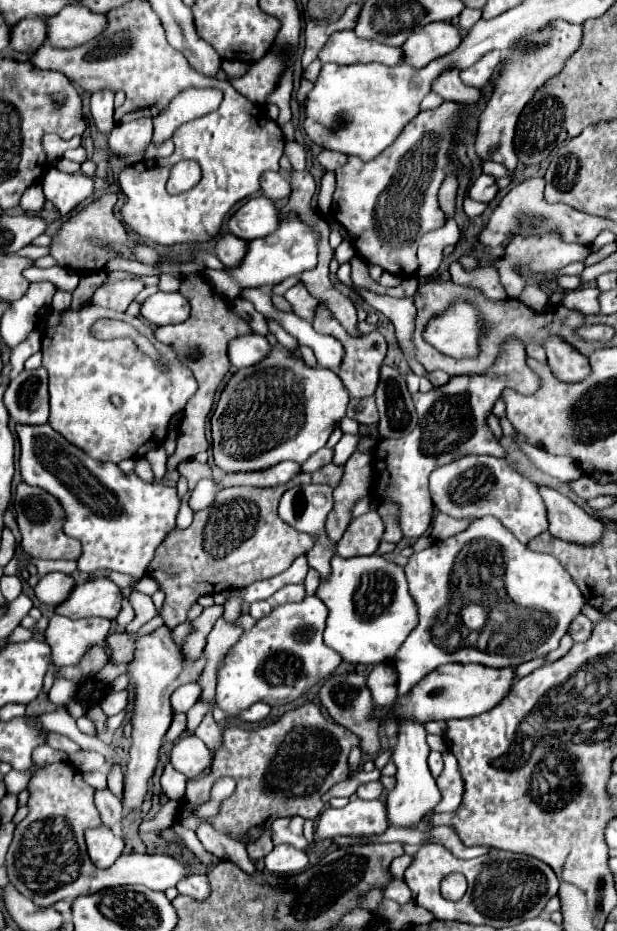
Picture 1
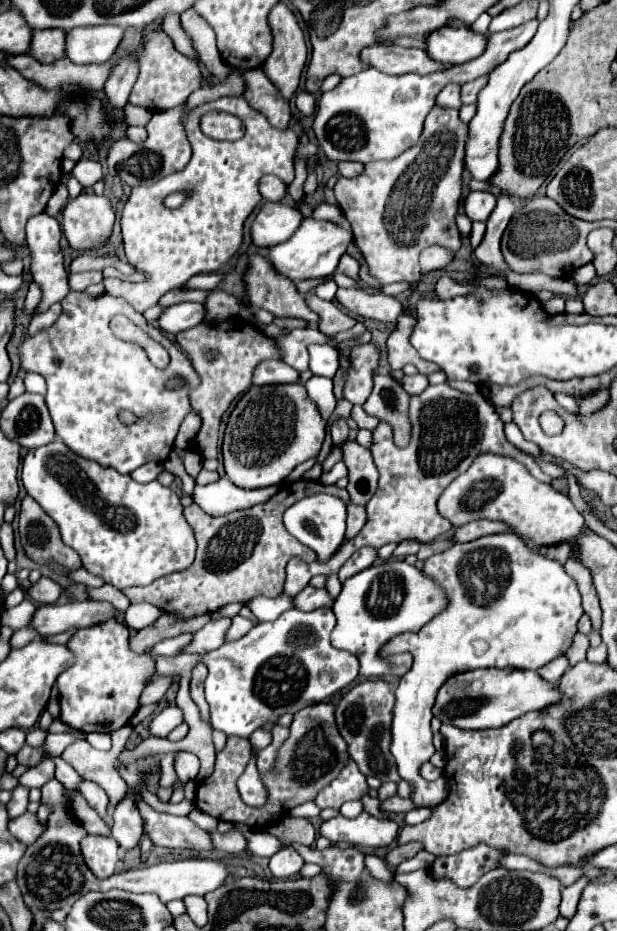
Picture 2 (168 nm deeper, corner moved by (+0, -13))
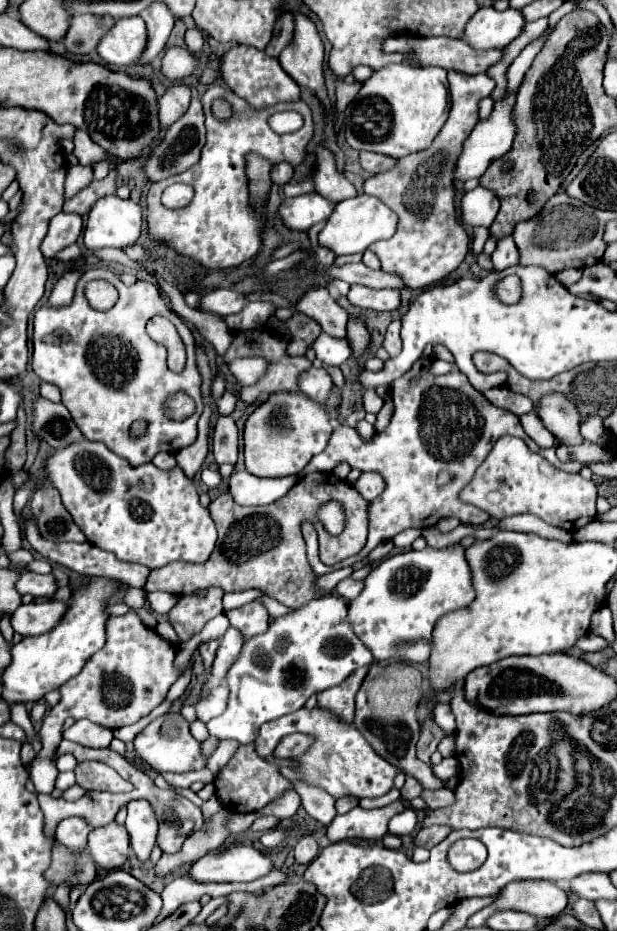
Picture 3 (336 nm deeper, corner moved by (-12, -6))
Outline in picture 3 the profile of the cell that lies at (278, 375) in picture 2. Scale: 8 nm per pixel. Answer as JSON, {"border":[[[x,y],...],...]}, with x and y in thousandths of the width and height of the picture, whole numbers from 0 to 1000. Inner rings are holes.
{"border":[[[504,394],[501,398],[494,398],[494,401],[485,405],[481,414],[485,414],[485,420],[488,420],[488,422],[494,420],[494,424],[501,424],[504,429],[511,429],[511,431],[517,431],[517,433],[527,433],[533,420],[536,420],[536,416],[540,416],[540,409],[536,409],[536,405],[530,403],[527,396]]]}

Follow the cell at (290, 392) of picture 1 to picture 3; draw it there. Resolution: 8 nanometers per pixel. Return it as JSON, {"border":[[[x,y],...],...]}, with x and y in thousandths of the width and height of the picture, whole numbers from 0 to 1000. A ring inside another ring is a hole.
{"border":[[[449,420],[433,426],[397,452],[397,504],[413,512],[465,512],[481,510],[491,502],[520,487],[540,459],[520,433],[485,420]]]}

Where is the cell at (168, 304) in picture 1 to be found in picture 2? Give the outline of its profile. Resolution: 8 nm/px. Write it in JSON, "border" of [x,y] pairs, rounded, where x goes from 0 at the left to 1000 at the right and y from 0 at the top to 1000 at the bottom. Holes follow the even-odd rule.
{"border":[[[293,324],[284,329],[274,329],[258,339],[258,350],[267,357],[287,359],[297,354],[306,354],[319,348],[326,348],[332,342],[332,329],[316,324]]]}

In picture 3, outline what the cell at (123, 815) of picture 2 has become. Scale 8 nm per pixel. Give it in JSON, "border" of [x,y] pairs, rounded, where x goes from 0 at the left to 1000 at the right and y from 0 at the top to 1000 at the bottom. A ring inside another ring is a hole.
{"border":[[[237,859],[212,860],[206,864],[203,888],[212,899],[212,910],[219,918],[235,925],[245,918],[245,912],[254,901],[254,880],[251,871]]]}

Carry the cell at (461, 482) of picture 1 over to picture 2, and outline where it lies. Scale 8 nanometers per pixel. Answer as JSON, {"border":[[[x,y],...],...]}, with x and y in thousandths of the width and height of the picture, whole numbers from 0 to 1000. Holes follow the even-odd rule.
{"border":[[[776,488],[757,507],[737,513],[708,539],[712,552],[737,567],[770,559],[815,559],[844,578],[861,578],[874,586],[900,586],[925,580],[948,567],[945,554],[935,550],[922,533],[880,520],[857,509],[851,498],[812,488]]]}

